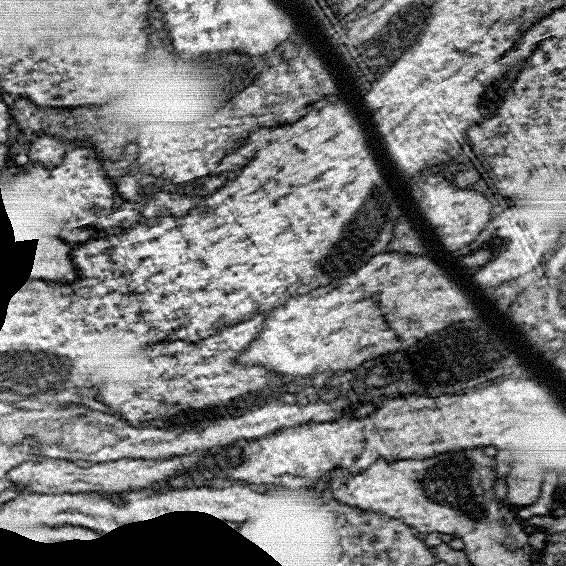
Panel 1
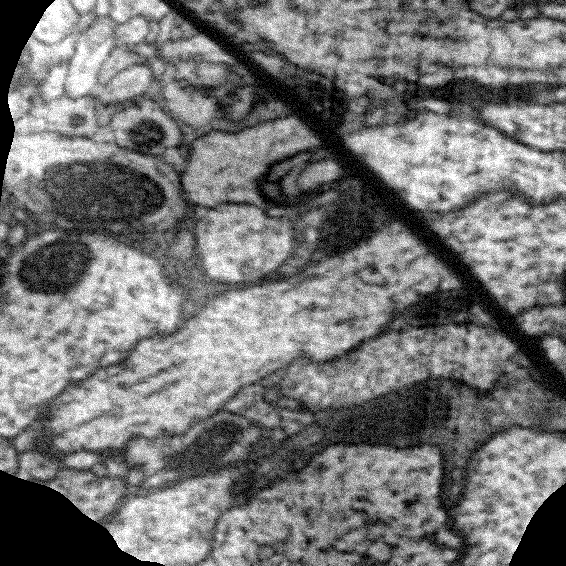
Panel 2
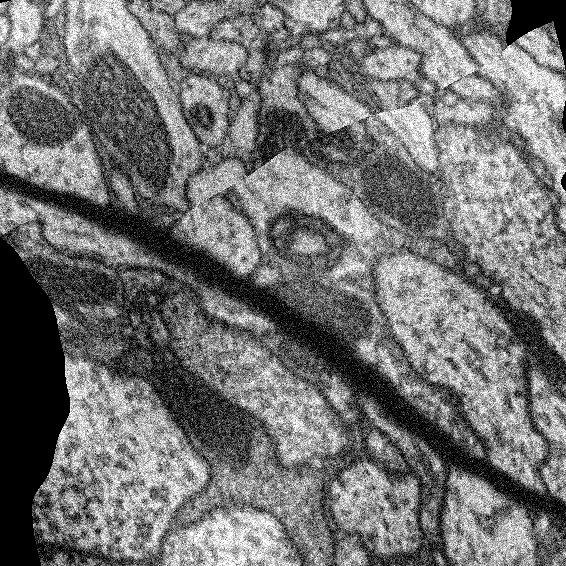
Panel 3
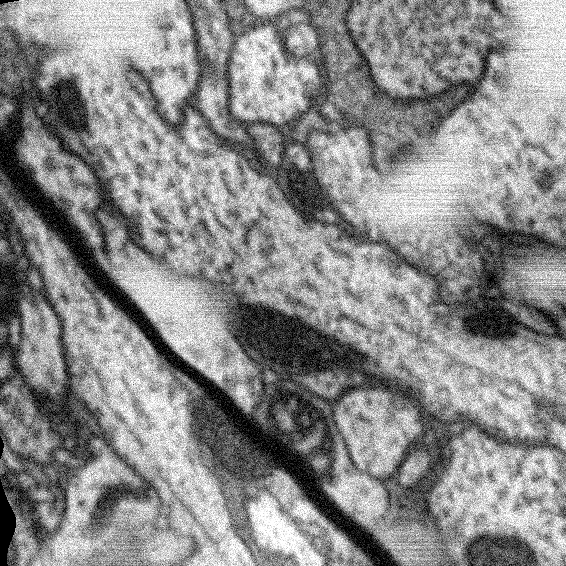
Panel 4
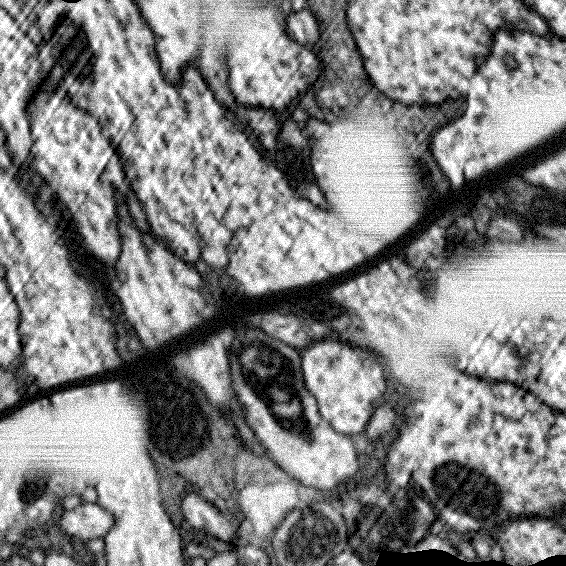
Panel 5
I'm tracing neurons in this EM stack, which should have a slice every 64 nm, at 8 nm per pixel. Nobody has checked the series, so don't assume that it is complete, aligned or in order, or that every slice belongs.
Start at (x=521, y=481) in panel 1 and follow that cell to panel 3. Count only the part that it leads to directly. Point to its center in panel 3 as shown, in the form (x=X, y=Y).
(x=394, y=62)

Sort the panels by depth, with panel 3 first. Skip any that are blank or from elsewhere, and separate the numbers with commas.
3, 2, 4, 5, 1

